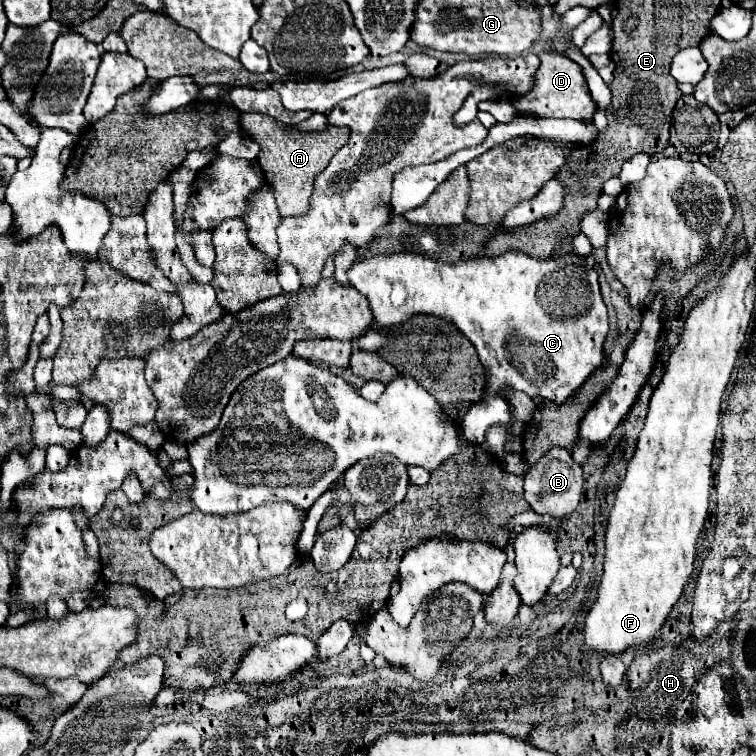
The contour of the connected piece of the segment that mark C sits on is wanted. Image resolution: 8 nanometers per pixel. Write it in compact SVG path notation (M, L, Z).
M402 252L402 254L386 254L386 256L376 256L376 258L370 258L370 260L362 260L362 262L356 262L350 266L348 270L348 278L350 278L350 284L366 296L368 304L370 304L370 310L374 314L374 320L380 324L380 326L394 326L394 324L404 324L408 322L412 316L418 316L418 314L430 314L430 316L436 316L436 318L442 318L444 322L448 324L454 324L460 332L464 332L464 336L474 344L474 348L478 350L478 356L480 356L480 362L484 364L486 368L486 380L488 380L488 392L490 394L500 394L502 390L510 388L514 392L524 392L532 398L540 396L542 400L552 400L556 404L564 402L576 388L580 388L586 378L602 366L602 360L604 360L604 340L606 340L606 334L608 334L608 310L606 310L606 304L602 302L602 296L600 296L600 286L598 286L598 274L596 270L590 266L590 262L586 258L578 258L578 256L564 256L564 258L550 258L550 260L540 260L540 258L530 258L528 254L518 254L518 252L506 252L506 254L500 254L500 256L485 256L478 254L468 260L460 260L460 264L452 264L452 266L458 266L458 268L442 268L444 264L432 260L432 258L426 258L426 256L420 256L420 254L412 254L412 252Z

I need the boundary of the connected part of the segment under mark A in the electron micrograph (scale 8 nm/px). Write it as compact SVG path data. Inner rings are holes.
M260 112L242 114L240 124L242 130L250 134L252 140L256 140L260 146L258 162L262 166L268 186L272 186L274 190L280 216L284 218L284 216L306 214L310 206L314 178L328 166L334 152L348 142L350 130L328 124L328 130L322 130L320 134L300 134L300 130L288 130L288 126L284 126L282 122L272 120L268 114L260 114Z

